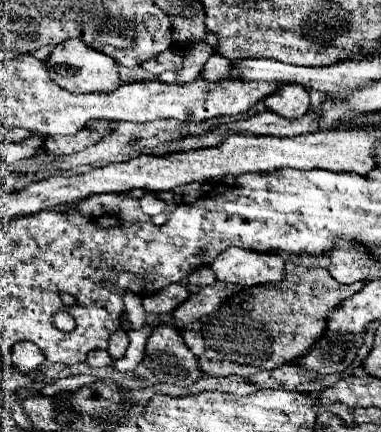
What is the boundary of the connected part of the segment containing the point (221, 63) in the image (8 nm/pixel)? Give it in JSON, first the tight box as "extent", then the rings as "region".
{"extent":[202,54,230,80],"region":[[[212,54],[202,70],[204,78],[208,80],[224,80],[224,78],[230,78],[228,74],[228,68],[230,68],[230,60],[218,56],[218,54]]]}

